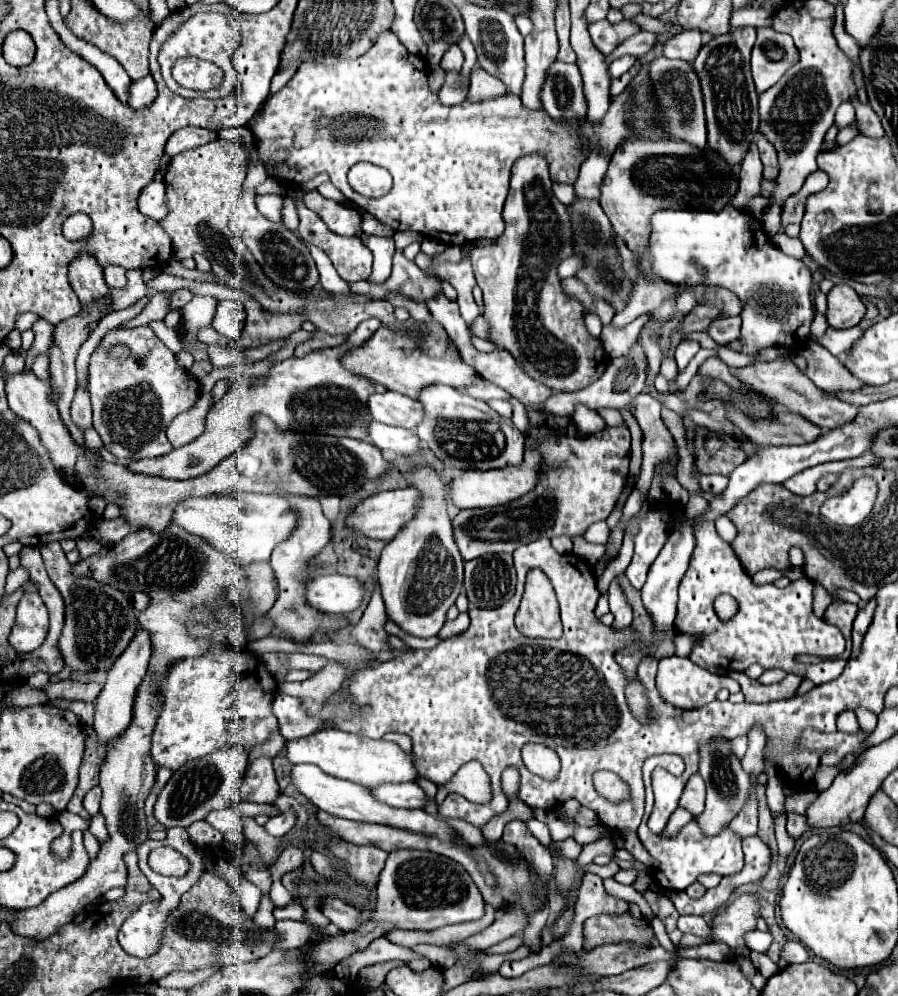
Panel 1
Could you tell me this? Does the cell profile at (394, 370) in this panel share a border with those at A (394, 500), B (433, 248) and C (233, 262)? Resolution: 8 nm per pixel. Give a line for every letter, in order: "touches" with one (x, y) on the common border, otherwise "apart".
A: apart
B: apart
C: touches (389, 325)

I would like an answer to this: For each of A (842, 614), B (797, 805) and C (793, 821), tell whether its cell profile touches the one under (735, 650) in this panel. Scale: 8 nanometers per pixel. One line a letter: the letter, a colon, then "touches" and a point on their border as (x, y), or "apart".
A: touches (841, 633)
B: apart
C: apart

